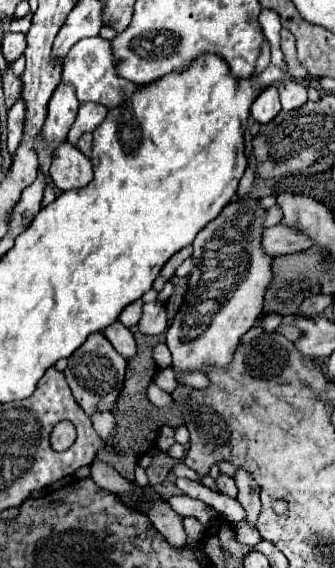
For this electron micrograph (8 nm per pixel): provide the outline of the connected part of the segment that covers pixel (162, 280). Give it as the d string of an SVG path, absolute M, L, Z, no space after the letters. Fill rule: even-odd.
M185 247L185 249L181 249L177 255L173 255L165 265L163 265L163 269L159 271L159 275L157 275L157 279L153 281L153 289L157 289L157 291L161 291L163 289L163 285L175 275L175 269L187 259L187 257L191 257L193 255L193 249L191 247Z

